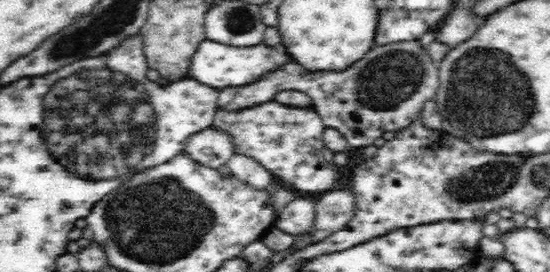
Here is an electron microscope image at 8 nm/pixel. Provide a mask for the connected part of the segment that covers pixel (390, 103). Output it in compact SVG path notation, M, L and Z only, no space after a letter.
M419 40L375 45L371 53L343 73L305 73L299 65L287 63L265 73L259 81L221 89L219 109L241 110L274 101L281 91L306 93L326 127L337 129L351 147L367 147L386 132L397 132L421 116L424 104L433 100L439 87L437 62Z

